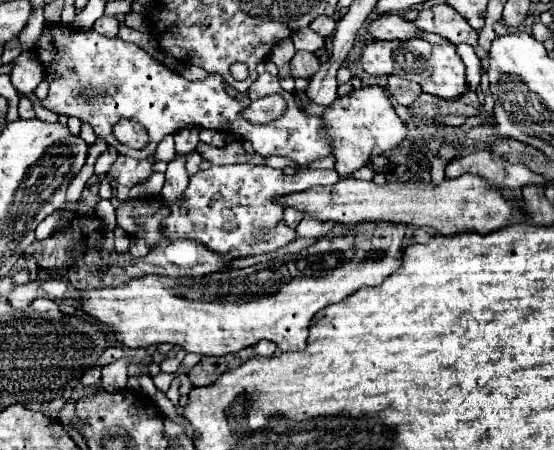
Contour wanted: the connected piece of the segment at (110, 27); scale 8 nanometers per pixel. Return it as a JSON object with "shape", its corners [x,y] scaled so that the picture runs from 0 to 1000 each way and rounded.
{"shape":[[[181,38],[173,51],[170,51],[170,69],[188,78],[188,82],[209,82],[213,78],[213,64],[217,64],[217,51],[209,38]]]}

